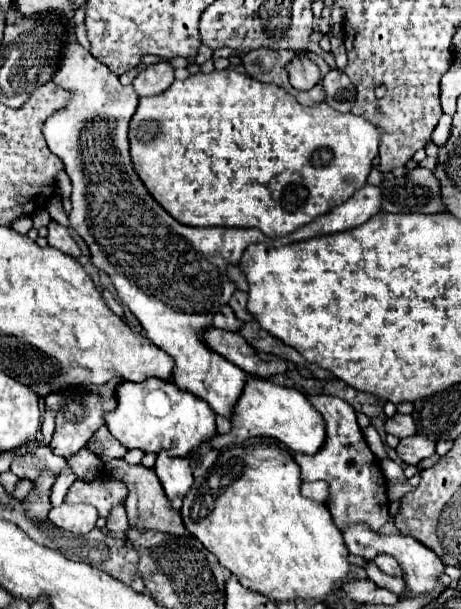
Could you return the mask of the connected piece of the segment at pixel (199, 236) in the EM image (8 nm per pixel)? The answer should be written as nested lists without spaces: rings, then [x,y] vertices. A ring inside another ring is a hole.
[[[75,34],[73,40],[65,44],[65,52],[61,52],[61,64],[57,66],[57,72],[53,74],[51,82],[71,92],[69,104],[49,116],[43,124],[43,136],[47,140],[47,146],[55,156],[61,158],[65,172],[73,184],[73,210],[69,214],[71,228],[89,246],[93,266],[109,274],[121,302],[127,304],[129,310],[137,316],[147,338],[175,360],[173,382],[181,390],[189,390],[197,398],[205,400],[217,414],[231,416],[233,406],[245,386],[245,372],[223,356],[217,356],[217,352],[209,352],[205,340],[201,340],[201,332],[213,326],[213,312],[227,304],[237,290],[235,282],[227,276],[229,266],[239,266],[241,254],[249,244],[265,242],[269,238],[255,228],[243,230],[183,226],[151,198],[139,176],[133,172],[133,164],[129,158],[127,128],[137,108],[137,94],[133,92],[133,86],[121,86],[117,74],[113,74],[105,64],[95,60],[77,42]]]

